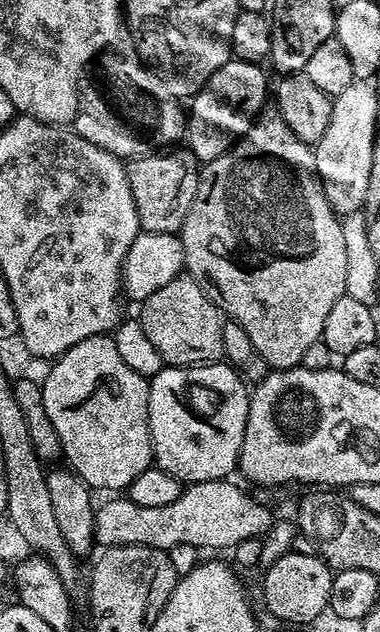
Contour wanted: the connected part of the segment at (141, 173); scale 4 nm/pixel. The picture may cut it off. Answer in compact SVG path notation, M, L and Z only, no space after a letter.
M159 150L150 153L149 156L140 156L131 159L126 164L126 177L128 186L132 192L132 198L136 202L136 214L138 226L143 232L169 232L181 233L182 223L192 206L192 198L196 198L196 186L198 185L199 161L188 150Z

